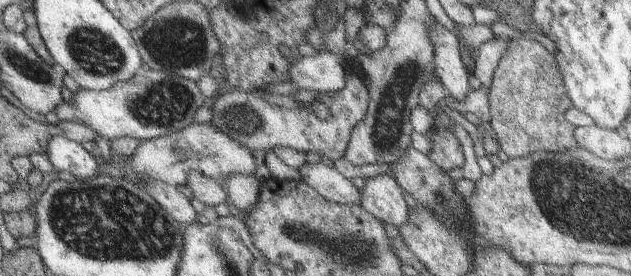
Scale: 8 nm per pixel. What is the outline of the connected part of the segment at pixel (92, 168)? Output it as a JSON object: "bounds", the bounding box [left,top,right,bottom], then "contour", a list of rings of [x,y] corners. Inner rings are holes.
{"bounds":[46,135,98,180],"contour":[[[56,135],[48,143],[46,156],[57,172],[69,172],[77,180],[86,180],[98,172],[98,162],[92,153],[78,142]]]}

